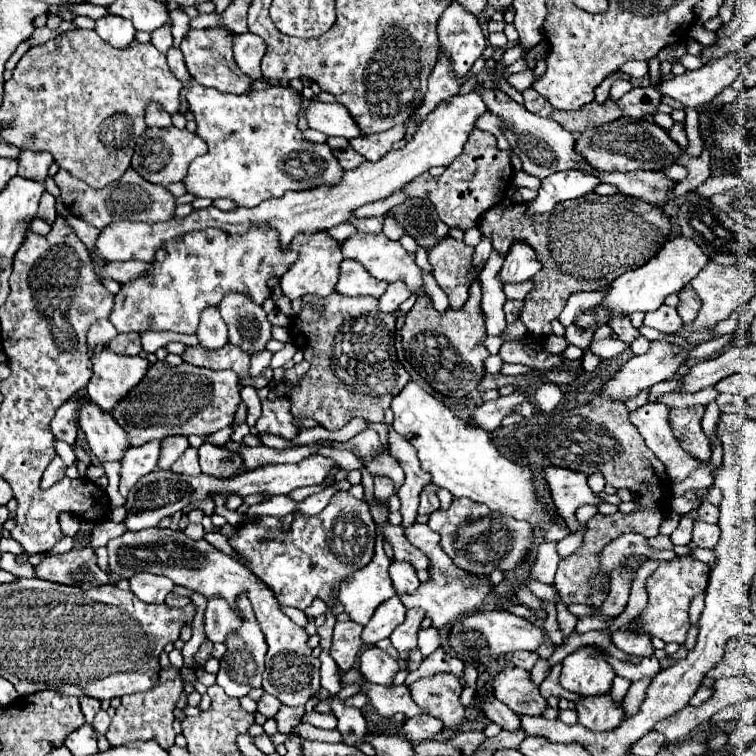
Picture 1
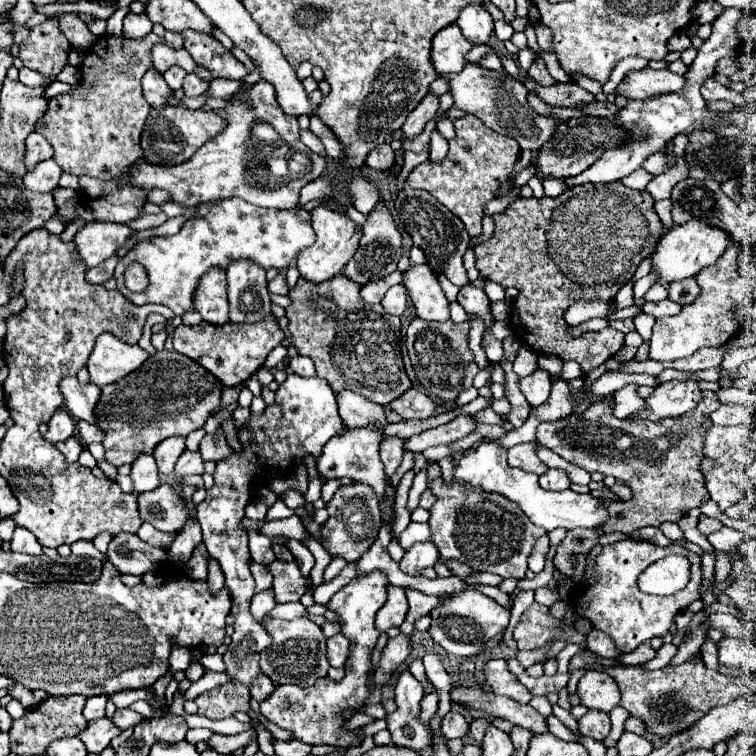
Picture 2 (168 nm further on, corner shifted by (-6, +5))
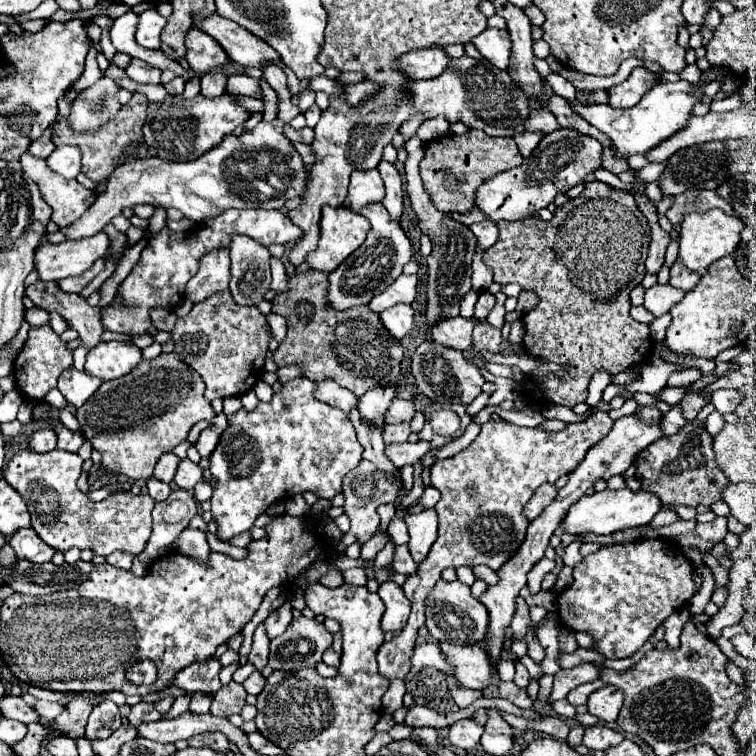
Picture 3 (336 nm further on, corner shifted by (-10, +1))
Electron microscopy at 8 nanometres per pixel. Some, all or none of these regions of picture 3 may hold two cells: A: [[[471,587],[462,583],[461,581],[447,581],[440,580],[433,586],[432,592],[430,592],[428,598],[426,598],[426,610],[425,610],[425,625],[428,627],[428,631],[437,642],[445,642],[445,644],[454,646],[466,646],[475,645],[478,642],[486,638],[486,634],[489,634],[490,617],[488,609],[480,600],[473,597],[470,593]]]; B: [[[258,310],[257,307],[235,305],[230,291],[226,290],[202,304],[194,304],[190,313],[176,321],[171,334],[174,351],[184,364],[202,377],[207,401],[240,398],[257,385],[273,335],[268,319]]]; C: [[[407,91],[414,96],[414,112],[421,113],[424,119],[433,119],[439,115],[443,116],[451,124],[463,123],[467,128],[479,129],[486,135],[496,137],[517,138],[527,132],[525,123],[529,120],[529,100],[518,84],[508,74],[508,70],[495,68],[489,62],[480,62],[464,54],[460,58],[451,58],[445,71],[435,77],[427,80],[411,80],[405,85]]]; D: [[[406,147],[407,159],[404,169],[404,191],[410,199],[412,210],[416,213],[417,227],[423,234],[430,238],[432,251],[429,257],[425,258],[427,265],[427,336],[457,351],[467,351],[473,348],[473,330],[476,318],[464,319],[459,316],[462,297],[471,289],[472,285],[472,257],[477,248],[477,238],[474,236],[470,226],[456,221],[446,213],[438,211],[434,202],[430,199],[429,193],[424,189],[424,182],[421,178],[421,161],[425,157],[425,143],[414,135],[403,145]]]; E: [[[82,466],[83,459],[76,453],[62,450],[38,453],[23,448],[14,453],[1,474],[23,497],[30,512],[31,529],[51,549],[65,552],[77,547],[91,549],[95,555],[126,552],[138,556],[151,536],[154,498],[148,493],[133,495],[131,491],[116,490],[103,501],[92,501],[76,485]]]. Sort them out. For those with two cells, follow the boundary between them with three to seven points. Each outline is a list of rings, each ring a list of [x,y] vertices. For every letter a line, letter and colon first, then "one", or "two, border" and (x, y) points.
A: one
B: one
C: one
D: two, border (458, 316), (446, 316), (434, 321), (428, 327)
E: one

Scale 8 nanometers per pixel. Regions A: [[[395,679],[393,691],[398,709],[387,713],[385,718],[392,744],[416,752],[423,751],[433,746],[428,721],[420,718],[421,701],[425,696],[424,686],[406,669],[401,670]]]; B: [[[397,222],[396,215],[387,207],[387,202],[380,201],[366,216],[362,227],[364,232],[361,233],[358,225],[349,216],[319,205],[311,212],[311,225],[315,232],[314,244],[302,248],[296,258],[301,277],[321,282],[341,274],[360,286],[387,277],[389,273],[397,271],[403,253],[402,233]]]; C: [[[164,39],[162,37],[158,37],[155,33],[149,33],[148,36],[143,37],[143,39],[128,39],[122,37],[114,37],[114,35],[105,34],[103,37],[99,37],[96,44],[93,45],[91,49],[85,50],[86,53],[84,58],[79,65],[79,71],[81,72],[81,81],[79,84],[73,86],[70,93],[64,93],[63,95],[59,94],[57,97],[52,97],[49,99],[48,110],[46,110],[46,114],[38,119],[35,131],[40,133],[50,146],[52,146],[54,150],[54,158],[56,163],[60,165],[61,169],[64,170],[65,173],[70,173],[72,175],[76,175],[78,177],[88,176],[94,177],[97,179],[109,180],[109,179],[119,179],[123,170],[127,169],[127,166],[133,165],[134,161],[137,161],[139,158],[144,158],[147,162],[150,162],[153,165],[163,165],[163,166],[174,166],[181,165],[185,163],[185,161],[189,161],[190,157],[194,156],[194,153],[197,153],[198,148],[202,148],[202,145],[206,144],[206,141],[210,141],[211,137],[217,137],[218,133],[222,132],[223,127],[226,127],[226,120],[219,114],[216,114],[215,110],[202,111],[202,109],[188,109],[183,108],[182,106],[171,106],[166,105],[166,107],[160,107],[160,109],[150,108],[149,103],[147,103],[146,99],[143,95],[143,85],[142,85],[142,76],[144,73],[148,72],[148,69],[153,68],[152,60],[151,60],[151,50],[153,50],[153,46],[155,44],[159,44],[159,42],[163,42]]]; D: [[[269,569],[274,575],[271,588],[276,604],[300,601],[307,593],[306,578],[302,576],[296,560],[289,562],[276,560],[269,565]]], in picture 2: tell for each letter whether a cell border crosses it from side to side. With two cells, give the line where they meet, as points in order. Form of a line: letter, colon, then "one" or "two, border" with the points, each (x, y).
A: one
B: two, border (363, 233), (359, 238), (353, 255), (345, 263), (341, 273)
C: two, border (150, 108), (140, 131), (139, 145), (143, 157)
D: one

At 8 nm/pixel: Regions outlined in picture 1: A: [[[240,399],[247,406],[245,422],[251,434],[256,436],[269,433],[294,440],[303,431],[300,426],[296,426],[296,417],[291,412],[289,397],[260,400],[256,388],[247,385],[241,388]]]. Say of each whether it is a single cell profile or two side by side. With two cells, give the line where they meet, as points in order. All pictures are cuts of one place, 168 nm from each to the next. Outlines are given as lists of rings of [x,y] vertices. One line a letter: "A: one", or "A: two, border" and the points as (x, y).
A: two, border (261, 400), (261, 413), (254, 423), (255, 431), (258, 434)

